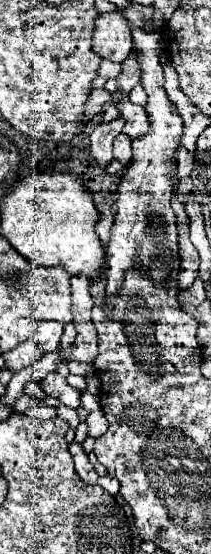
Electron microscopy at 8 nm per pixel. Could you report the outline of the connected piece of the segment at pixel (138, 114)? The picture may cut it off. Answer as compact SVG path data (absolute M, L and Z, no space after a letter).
M128 99L118 101L118 107L120 107L120 113L122 113L122 119L126 121L124 133L128 137L144 137L146 133L150 133L150 121L146 117L144 107L134 105Z

